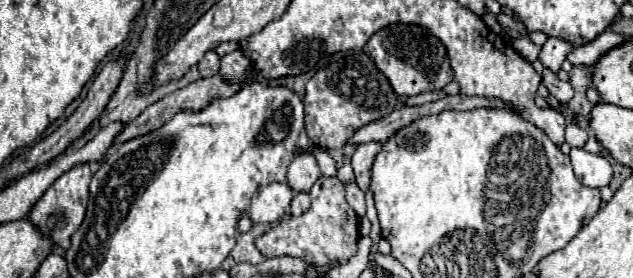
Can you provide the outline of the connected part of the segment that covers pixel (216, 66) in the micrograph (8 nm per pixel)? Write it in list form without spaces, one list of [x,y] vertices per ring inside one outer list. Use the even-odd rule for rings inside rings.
[[[214,50],[206,52],[204,58],[198,62],[198,72],[202,78],[208,78],[208,76],[214,76],[216,72],[220,70],[220,58]]]

